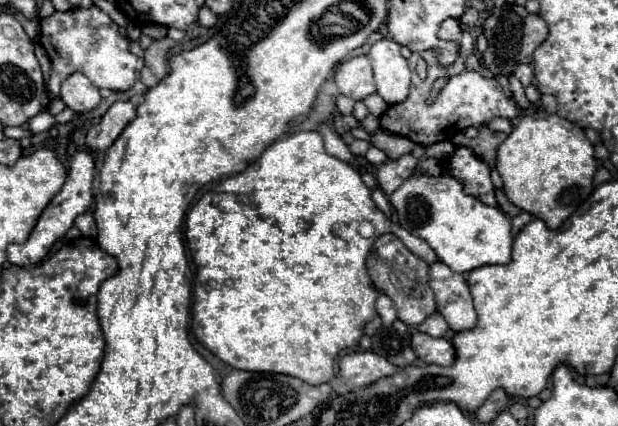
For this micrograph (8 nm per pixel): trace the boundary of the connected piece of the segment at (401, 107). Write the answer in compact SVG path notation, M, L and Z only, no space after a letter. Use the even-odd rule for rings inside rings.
M446 19L442 23L440 31L438 31L438 37L444 39L444 41L454 41L460 47L460 57L450 67L440 67L438 59L432 57L432 51L412 53L412 57L408 59L408 65L410 65L410 71L412 71L410 97L404 103L388 107L388 111L380 117L382 129L388 129L390 133L396 133L396 135L402 135L402 137L408 137L410 141L426 147L426 145L432 145L432 143L438 143L438 141L448 141L456 133L462 133L466 127L476 127L478 129L484 123L492 121L494 117L504 117L504 119L512 121L512 119L516 119L524 113L514 99L508 99L504 95L504 91L502 91L502 87L498 85L496 79L486 79L478 71L464 69L466 57L474 51L474 39L468 31L462 31L460 21ZM420 57L426 59L426 63L428 63L428 77L426 79L416 77L416 61ZM444 75L448 75L450 81L442 87L440 95L432 103L428 103L432 83L438 77L444 77Z

